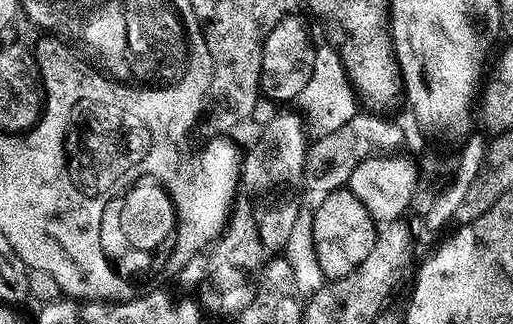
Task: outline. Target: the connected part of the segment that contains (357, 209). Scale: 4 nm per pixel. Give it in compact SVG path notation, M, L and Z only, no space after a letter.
M335 190L330 192L321 202L315 203L314 216L314 252L318 256L318 264L322 264L325 279L341 278L358 268L370 248L374 248L378 223L366 212L362 200L354 196L351 190Z

